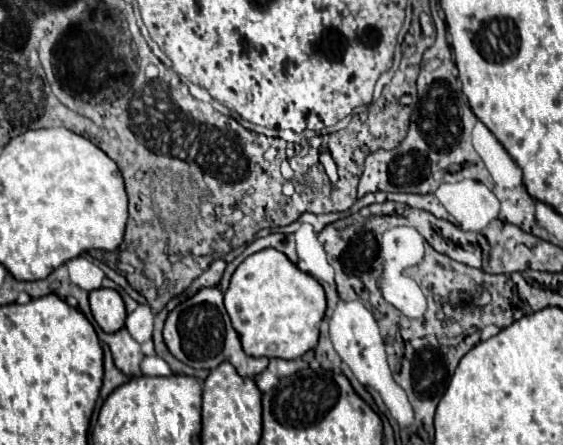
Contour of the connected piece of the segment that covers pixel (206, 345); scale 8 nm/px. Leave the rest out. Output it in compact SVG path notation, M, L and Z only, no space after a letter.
M202 288L192 298L178 304L166 318L164 324L164 342L172 356L176 356L180 362L192 366L192 368L216 368L222 362L230 362L240 376L254 378L262 370L266 370L268 360L266 358L252 358L242 350L242 342L238 338L238 332L234 330L230 316L222 302L224 294L218 288Z

